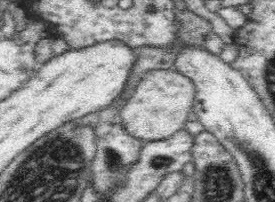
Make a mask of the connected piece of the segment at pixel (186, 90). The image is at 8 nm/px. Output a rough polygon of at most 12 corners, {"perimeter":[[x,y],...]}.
{"perimeter":[[147,71],[118,115],[142,141],[184,130],[194,83]]}

